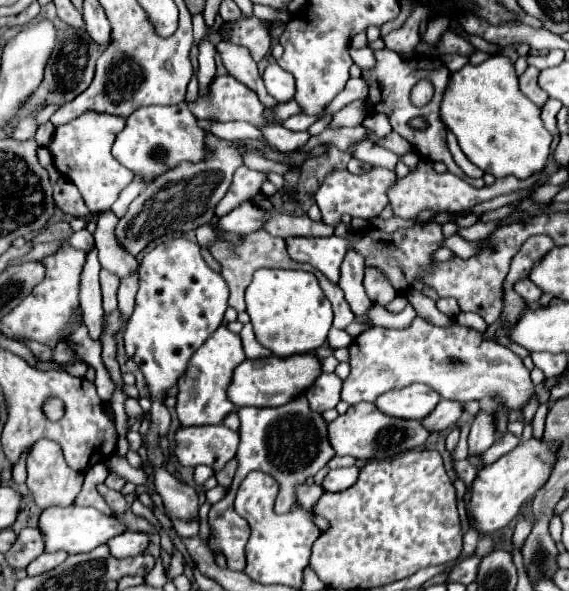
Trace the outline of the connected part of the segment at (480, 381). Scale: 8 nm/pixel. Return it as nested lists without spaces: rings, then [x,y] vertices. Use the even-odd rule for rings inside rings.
[[[417,316],[405,330],[369,328],[349,346],[349,366],[351,374],[343,380],[341,388],[341,400],[347,404],[373,402],[383,392],[415,382],[427,384],[441,398],[455,402],[483,400],[489,396],[507,412],[521,412],[535,396],[529,370],[513,350],[495,340],[487,340],[475,328],[461,326],[455,320],[449,326],[435,326]]]

